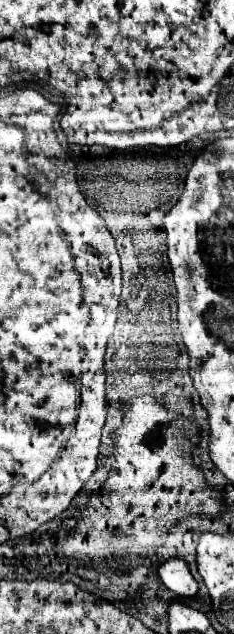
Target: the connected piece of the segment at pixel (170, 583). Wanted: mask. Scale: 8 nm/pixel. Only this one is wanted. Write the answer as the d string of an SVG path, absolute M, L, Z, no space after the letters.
M170 558L166 560L160 568L158 568L158 576L162 580L162 584L174 592L176 596L196 596L198 592L198 584L192 578L188 564L180 558Z

